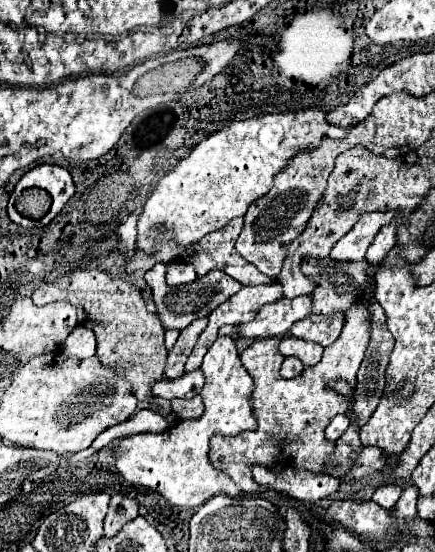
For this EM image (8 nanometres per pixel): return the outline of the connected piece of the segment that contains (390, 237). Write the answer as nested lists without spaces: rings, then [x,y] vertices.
[[[399,221],[393,223],[393,225],[383,227],[383,231],[375,237],[373,245],[369,247],[367,261],[381,261],[387,255],[387,251],[395,245],[395,229],[397,229],[397,225],[399,225]]]

